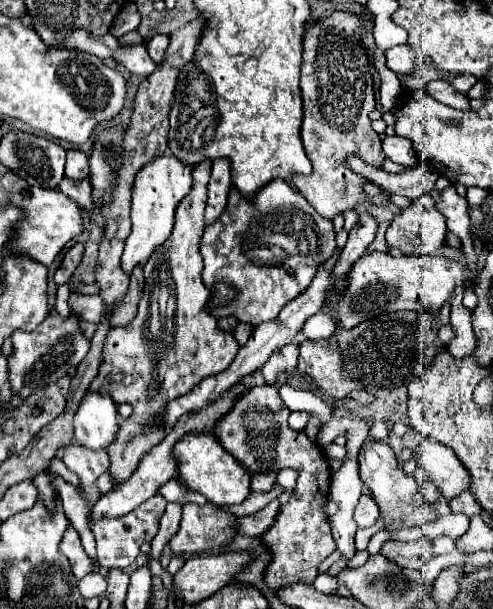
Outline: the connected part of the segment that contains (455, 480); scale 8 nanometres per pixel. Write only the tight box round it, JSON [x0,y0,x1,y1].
[415,444,471,502]

